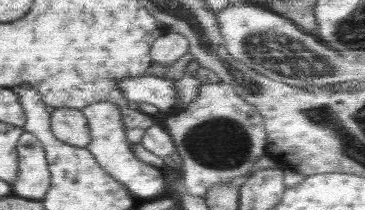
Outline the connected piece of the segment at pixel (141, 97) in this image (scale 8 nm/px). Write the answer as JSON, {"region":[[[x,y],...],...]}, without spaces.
{"region":[[[145,73],[139,77],[121,78],[117,87],[127,101],[150,103],[159,109],[159,113],[172,113],[177,106],[177,91],[173,84],[175,82],[169,79]]]}

